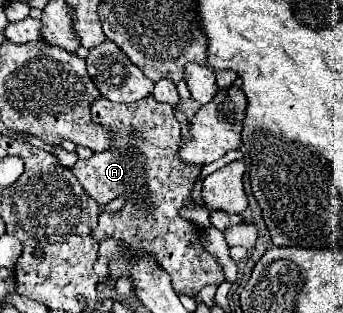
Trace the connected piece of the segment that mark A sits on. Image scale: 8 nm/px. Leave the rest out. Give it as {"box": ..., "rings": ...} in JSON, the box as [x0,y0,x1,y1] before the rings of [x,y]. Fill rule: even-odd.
{"box":[71,94,225,296],"rings":[[[151,94],[131,104],[115,104],[105,98],[95,100],[91,116],[95,122],[113,132],[113,148],[107,152],[95,152],[89,160],[77,160],[71,172],[97,204],[107,204],[117,196],[127,200],[127,204],[117,212],[101,212],[97,228],[91,230],[91,236],[97,242],[105,236],[121,240],[119,252],[109,260],[111,278],[117,280],[119,276],[129,274],[131,260],[143,252],[149,252],[173,278],[173,288],[177,294],[195,296],[205,284],[219,284],[225,276],[219,262],[199,244],[199,228],[179,216],[179,208],[191,204],[189,192],[203,166],[187,164],[179,158],[181,124],[177,122],[175,112],[177,106],[157,102]],[[129,130],[139,130],[145,140],[129,138]],[[123,246],[129,246],[125,258],[121,258]]]}

